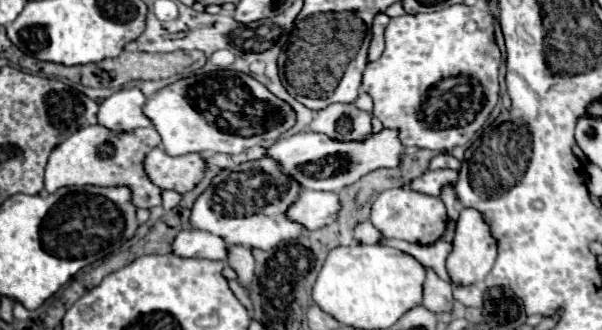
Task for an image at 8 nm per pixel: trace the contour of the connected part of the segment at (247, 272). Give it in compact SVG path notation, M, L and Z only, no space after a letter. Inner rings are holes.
M232 245L228 249L228 265L238 273L238 281L250 289L252 277L254 277L254 257L252 251L248 247L240 247L240 245Z

